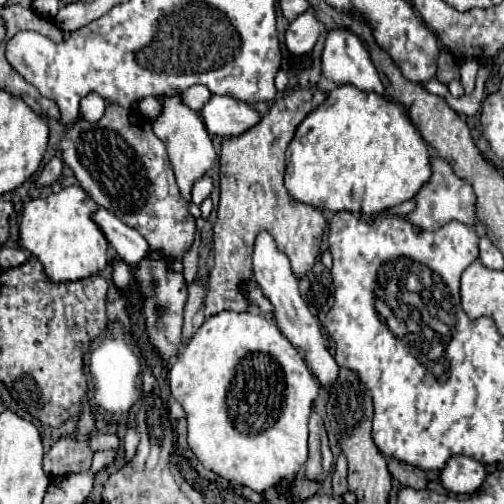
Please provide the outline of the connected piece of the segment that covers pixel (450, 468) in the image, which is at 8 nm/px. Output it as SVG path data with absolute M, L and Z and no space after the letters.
M452 456L440 470L440 484L456 494L476 492L482 486L484 478L484 466L468 456Z

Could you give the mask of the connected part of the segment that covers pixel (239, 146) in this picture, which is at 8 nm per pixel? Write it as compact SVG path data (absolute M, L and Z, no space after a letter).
M294 88L282 100L278 100L254 128L224 140L220 154L218 222L214 224L214 268L210 270L204 296L206 318L222 310L250 310L242 284L252 280L254 240L262 230L270 232L278 250L290 258L296 278L304 278L314 266L326 228L326 218L318 208L294 200L284 188L284 154L298 124L316 106L320 106L324 98L326 92L318 88Z

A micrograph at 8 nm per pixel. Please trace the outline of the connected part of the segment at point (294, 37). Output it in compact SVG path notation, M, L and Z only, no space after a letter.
M304 12L294 22L290 22L286 30L286 48L290 50L290 54L308 54L320 36L320 28L322 24L316 20L312 12Z

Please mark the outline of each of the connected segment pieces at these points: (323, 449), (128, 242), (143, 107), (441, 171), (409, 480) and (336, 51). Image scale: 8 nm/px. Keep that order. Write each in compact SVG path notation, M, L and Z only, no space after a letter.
M312 412L310 416L310 456L306 464L306 478L322 482L329 474L334 463L334 457L330 449L328 434L322 418Z
M98 208L92 214L92 220L96 222L96 226L102 230L102 234L106 236L108 244L118 252L118 256L128 262L132 268L134 264L138 264L144 256L148 256L148 244L144 240L144 236L130 228L128 224L124 224L122 220L118 220L112 212Z
M144 98L138 102L138 112L142 112L150 120L154 120L154 116L158 116L160 110L162 110L162 104L158 98Z
M432 156L430 160L430 166L432 166L432 176L430 180L422 186L422 190L414 196L416 200L416 208L406 216L406 220L414 226L416 232L424 232L424 230L438 230L440 226L444 226L446 222L450 222L452 218L458 218L458 222L466 224L466 226L476 226L478 218L476 218L476 196L474 196L474 190L472 186L458 178L452 170L452 166L442 160L442 158L436 158Z
M386 458L386 460L388 460L388 470L392 472L392 476L400 484L410 486L410 488L418 488L418 490L426 488L426 476L424 476L424 472L420 468L410 466L406 462L400 462L396 458Z
M346 28L330 30L322 52L322 74L336 84L370 86L376 94L386 96L384 84L358 36Z

